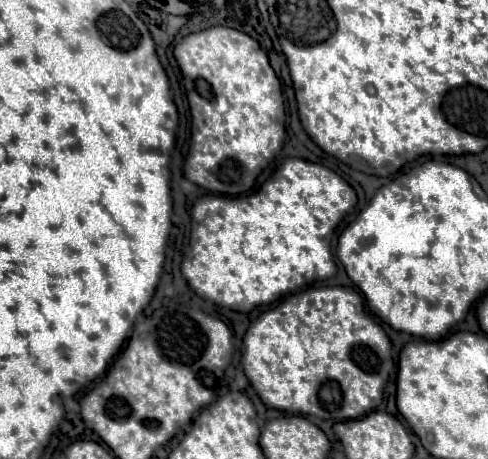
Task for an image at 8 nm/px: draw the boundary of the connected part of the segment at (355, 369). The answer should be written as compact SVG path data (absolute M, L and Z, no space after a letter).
M308 287L289 295L251 323L243 343L245 375L267 407L287 413L315 415L321 419L345 421L371 413L381 403L383 387L393 369L391 341L383 327L365 309L361 293L353 287Z

